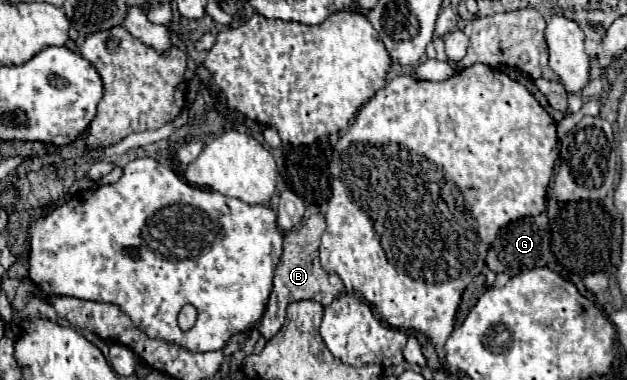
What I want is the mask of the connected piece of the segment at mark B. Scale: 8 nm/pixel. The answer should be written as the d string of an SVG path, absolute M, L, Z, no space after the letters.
M314 214L306 222L302 222L298 228L284 234L284 252L278 262L278 268L274 270L274 288L268 298L266 312L262 316L260 332L264 338L272 338L282 328L284 316L286 316L286 306L290 302L316 300L322 306L328 306L336 296L340 296L344 292L344 284L342 284L340 276L326 272L318 260L318 246L320 246L320 236L324 232L324 226L326 226L324 216Z

